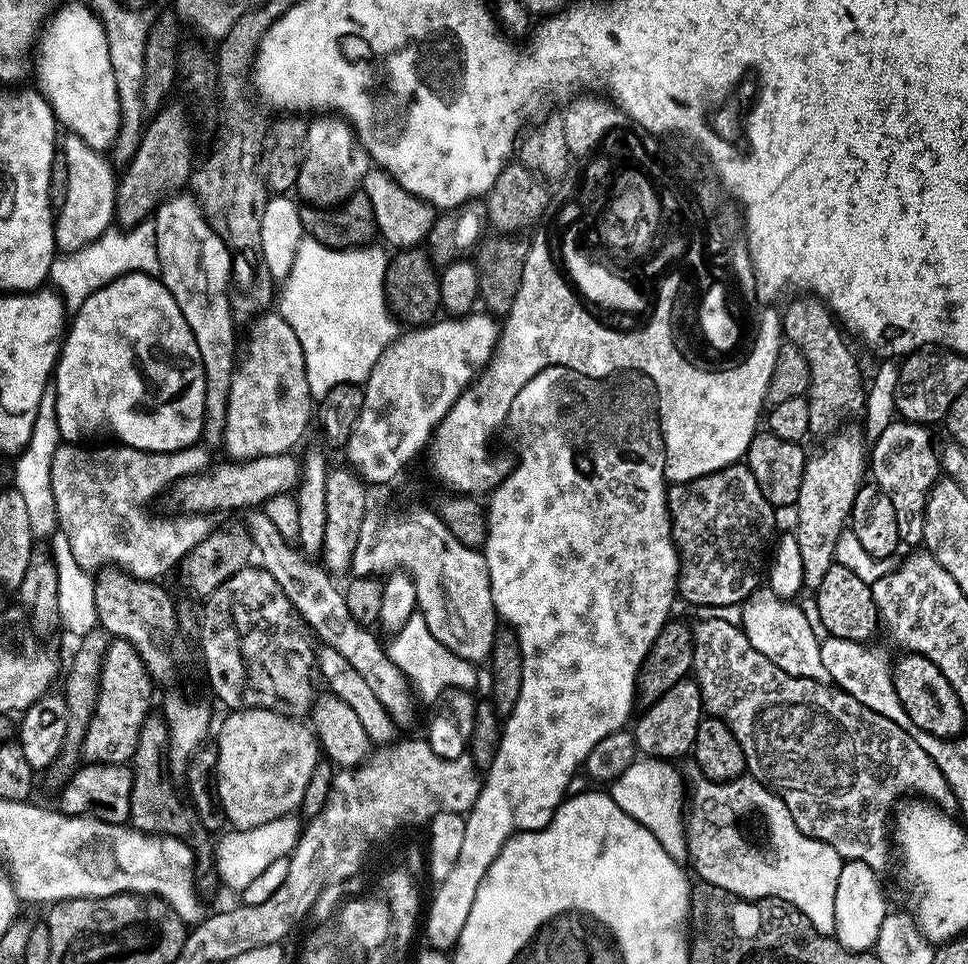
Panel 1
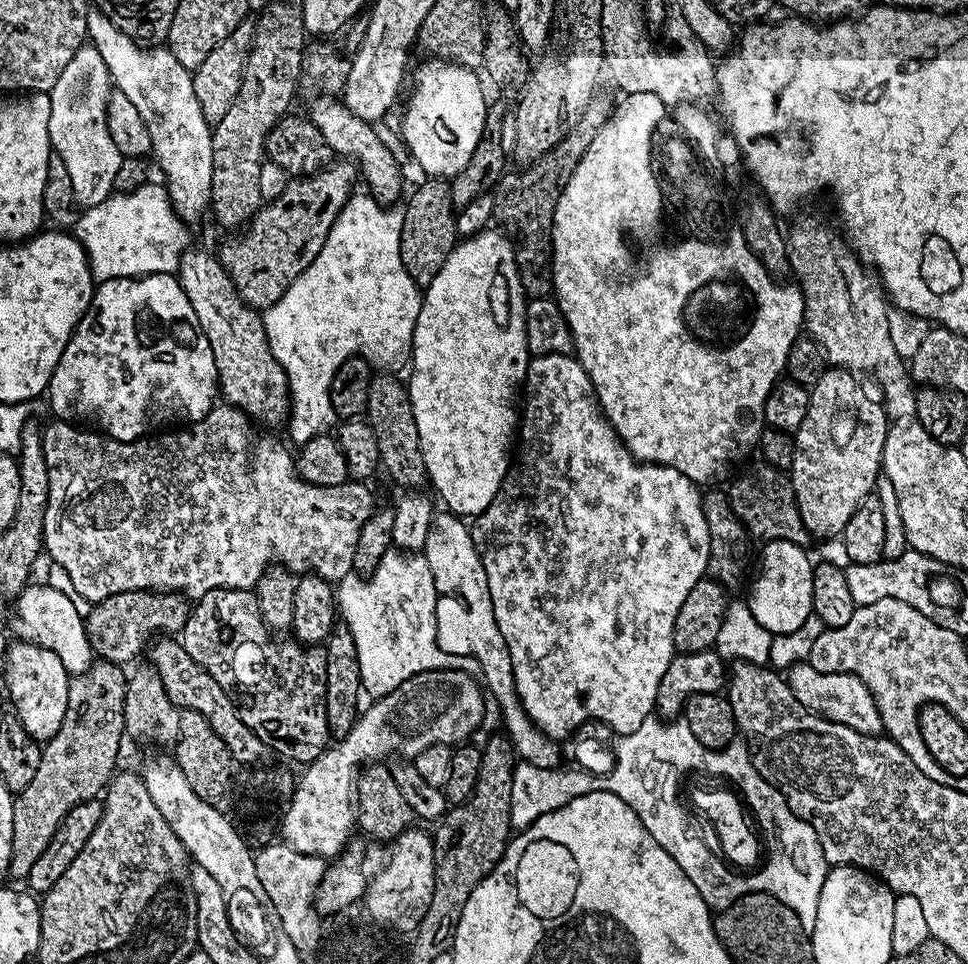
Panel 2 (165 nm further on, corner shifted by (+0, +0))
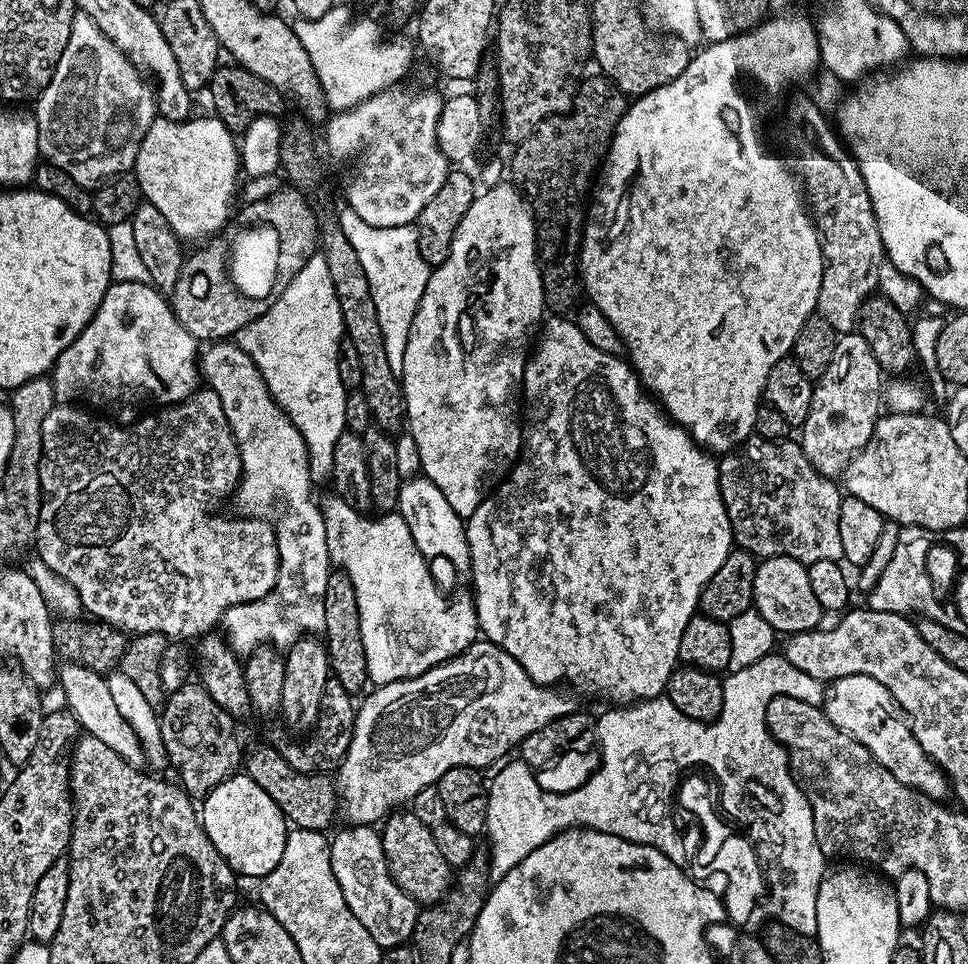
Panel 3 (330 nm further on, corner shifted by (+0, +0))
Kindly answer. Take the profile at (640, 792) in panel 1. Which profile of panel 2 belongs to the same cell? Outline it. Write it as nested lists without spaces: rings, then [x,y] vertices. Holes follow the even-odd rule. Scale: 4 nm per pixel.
[[[441,512],[433,517],[422,555],[427,558],[427,565],[434,575],[434,584],[439,595],[460,596],[465,605],[460,615],[448,614],[437,617],[436,641],[439,649],[452,656],[470,656],[477,662],[483,685],[498,704],[504,722],[505,735],[508,737],[517,757],[525,764],[538,769],[559,769],[564,759],[561,743],[541,731],[525,712],[514,682],[513,663],[510,659],[506,638],[498,627],[494,616],[494,606],[490,597],[490,586],[486,577],[485,566],[473,544],[471,529],[467,523],[453,513]]]

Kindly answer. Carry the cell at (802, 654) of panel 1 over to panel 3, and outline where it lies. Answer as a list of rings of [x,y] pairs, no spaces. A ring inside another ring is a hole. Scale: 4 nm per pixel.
[[[869,676],[838,678],[827,685],[822,707],[824,713],[830,718],[830,722],[834,722],[834,726],[838,726],[840,732],[854,738],[862,746],[866,746],[866,750],[870,750],[873,758],[882,766],[886,766],[886,770],[890,770],[890,774],[894,774],[894,778],[898,778],[898,782],[916,789],[917,792],[926,793],[933,800],[943,801],[944,795],[949,795],[950,781],[944,775],[944,769],[937,768],[936,763],[926,754],[926,750],[922,750],[922,746],[918,746],[918,738],[914,738],[912,727],[909,726],[904,712],[896,704],[890,690],[886,690],[886,686],[882,686],[882,682],[874,682],[874,678]]]

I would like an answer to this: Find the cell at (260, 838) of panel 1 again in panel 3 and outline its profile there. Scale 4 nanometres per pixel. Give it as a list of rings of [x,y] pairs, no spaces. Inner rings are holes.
[[[483,638],[477,639],[475,644],[452,660],[423,672],[421,676],[382,684],[371,690],[372,693],[369,691],[363,697],[364,705],[361,703],[357,707],[350,746],[334,773],[343,819],[345,816],[352,826],[372,826],[383,821],[393,810],[411,802],[420,790],[439,785],[446,770],[484,770],[487,764],[503,761],[509,755],[507,752],[534,734],[534,730],[542,730],[542,726],[550,726],[550,722],[578,708],[574,697],[563,696],[559,687],[535,684],[518,661]]]

